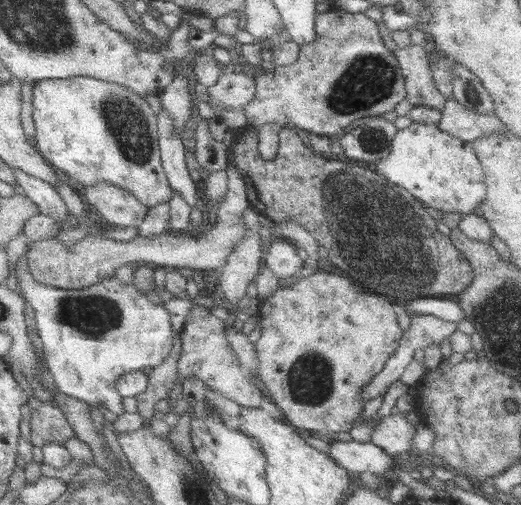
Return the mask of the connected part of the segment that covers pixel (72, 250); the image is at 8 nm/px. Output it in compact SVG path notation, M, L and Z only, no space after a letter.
M230 164L229 192L225 201L221 202L213 215L214 226L205 230L200 236L194 237L189 233L178 233L165 230L161 235L138 235L130 241L119 241L115 238L104 238L100 234L88 236L75 245L67 245L59 236L39 241L29 240L29 251L26 254L29 270L35 278L46 285L64 289L85 289L109 278L115 277L122 266L130 262L153 262L158 266L171 266L202 271L221 270L229 263L229 255L235 251L237 243L247 235L243 223L245 210L252 206L247 181L237 169Z

